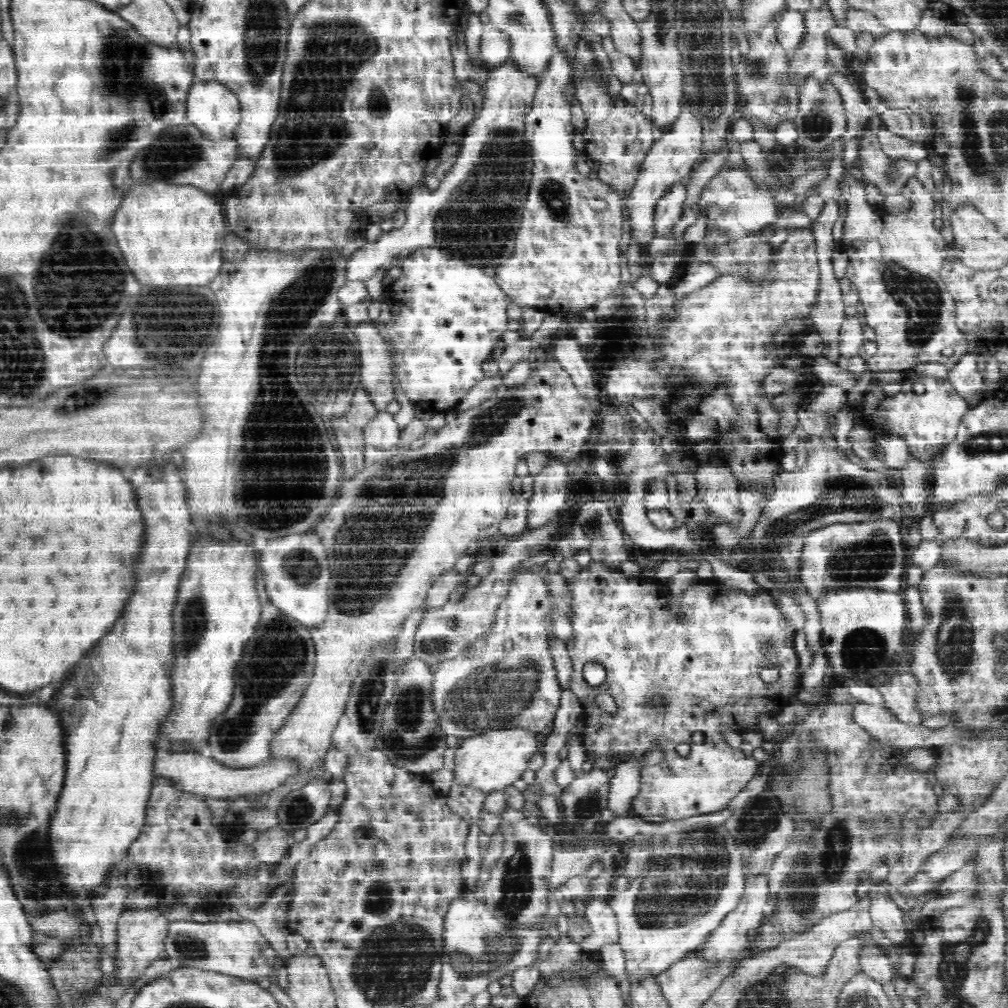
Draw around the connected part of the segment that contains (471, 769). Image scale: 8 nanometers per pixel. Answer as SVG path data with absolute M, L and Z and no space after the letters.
M522 730L490 731L459 742L454 756L453 784L482 792L504 790L522 778L534 754L538 753L536 734Z

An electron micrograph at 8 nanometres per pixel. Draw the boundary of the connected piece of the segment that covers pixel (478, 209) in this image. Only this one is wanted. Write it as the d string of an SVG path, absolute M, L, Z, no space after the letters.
M508 62L489 71L484 104L459 139L456 164L444 174L436 190L419 187L406 193L406 224L382 234L376 242L366 241L351 253L348 280L368 280L380 264L422 247L438 248L482 267L499 267L514 254L533 168L524 122L538 83Z

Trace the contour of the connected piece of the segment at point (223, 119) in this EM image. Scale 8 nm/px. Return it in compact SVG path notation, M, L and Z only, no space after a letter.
M197 81L192 83L188 92L187 118L206 139L215 143L232 141L241 124L241 107L238 98L226 85L218 81Z

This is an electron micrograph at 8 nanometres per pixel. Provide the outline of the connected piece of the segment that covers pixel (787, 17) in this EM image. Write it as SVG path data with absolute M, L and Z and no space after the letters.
M788 9L781 17L777 28L780 44L790 55L797 53L806 40L806 19L803 13Z

